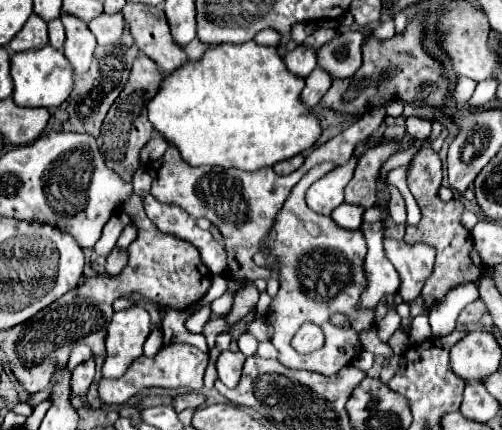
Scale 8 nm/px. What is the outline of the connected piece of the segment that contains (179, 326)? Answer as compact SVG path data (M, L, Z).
M206 293L204 299L196 301L194 305L190 305L186 309L174 309L174 307L168 307L164 317L162 317L162 333L164 333L164 345L170 345L170 343L176 343L176 341L182 341L182 343L190 343L194 347L198 347L200 351L208 351L208 345L206 345L206 339L202 335L192 335L186 331L185 322L188 319L192 307L201 308L202 305L208 305L212 301L212 295Z

